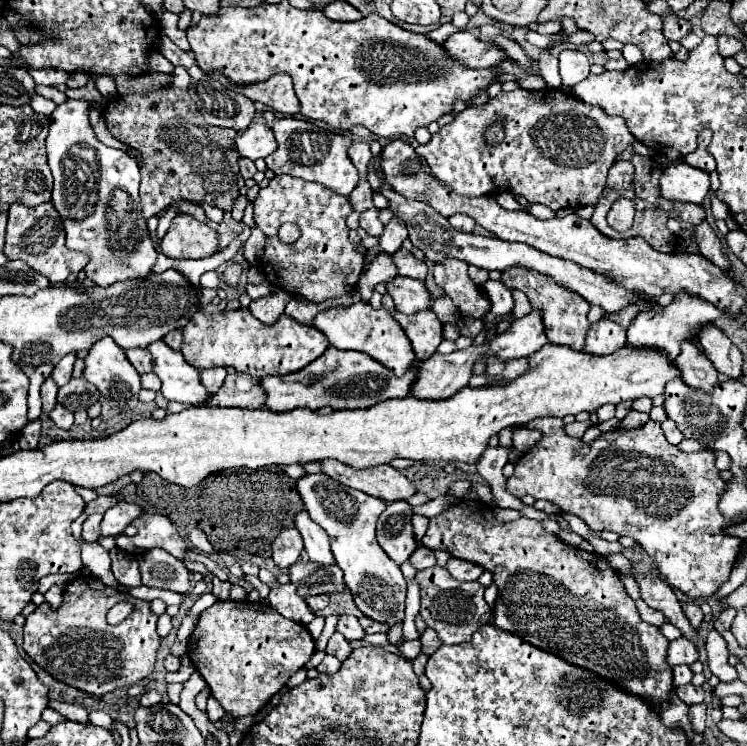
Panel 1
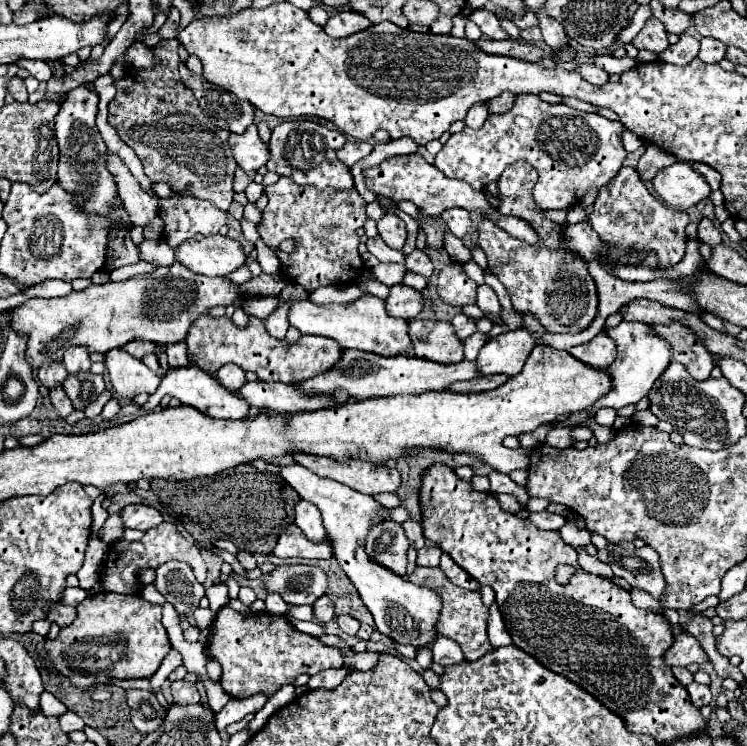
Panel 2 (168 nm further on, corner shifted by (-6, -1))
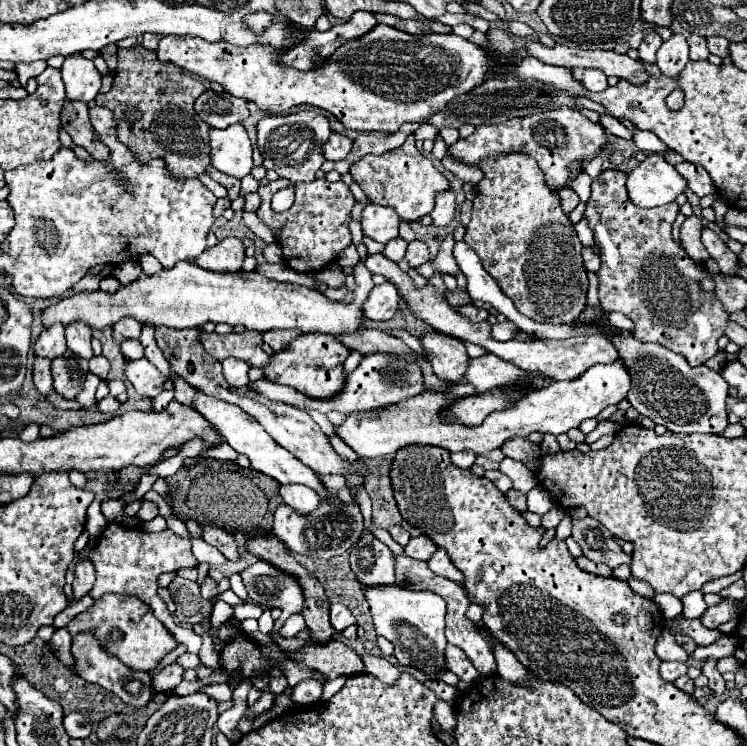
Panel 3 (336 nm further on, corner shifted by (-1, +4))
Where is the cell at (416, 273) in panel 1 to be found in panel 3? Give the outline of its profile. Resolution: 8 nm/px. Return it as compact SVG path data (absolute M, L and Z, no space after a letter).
M414 240L408 244L408 250L406 250L406 260L410 264L410 268L418 268L420 264L428 262L430 260L430 254L428 254L428 246L420 240Z

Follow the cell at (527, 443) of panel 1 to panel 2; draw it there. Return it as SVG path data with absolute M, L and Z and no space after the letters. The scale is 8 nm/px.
M561 427L561 429L551 429L545 443L551 447L557 447L557 449L565 449L565 447L571 447L573 441L569 437L569 429Z

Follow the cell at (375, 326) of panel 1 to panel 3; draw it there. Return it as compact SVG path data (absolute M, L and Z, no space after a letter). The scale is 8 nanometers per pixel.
M366 258L354 266L356 278L356 300L350 304L340 304L328 300L320 290L306 288L300 284L284 284L270 280L258 272L234 272L234 274L218 274L206 272L194 262L176 262L172 270L162 270L156 276L142 274L140 280L130 286L122 286L116 294L106 294L102 290L74 294L56 302L54 306L42 312L44 328L62 322L68 326L70 322L82 320L92 328L104 330L106 326L114 326L120 318L132 316L140 324L148 322L150 326L168 326L168 328L202 328L206 322L214 324L242 324L246 330L278 330L278 328L298 328L302 332L322 332L322 334L346 334L358 332L362 316L362 304L370 290L374 288L372 272L366 270Z

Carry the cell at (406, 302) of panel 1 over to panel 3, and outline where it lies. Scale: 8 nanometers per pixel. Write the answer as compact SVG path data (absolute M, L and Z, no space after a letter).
M384 282L384 284L372 288L366 302L362 304L362 314L368 320L386 322L396 314L398 306L400 306L400 300L402 298L400 298L398 290L390 282Z

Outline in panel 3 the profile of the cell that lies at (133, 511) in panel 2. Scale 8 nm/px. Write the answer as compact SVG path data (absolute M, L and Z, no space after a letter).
M142 502L142 508L138 512L138 520L140 522L148 522L148 520L154 520L158 516L158 506L154 502Z

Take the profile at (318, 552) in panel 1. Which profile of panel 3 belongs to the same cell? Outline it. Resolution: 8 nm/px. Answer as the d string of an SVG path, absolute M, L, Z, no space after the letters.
M280 486L280 496L288 506L298 510L298 514L310 514L318 508L318 494L310 490L308 486Z

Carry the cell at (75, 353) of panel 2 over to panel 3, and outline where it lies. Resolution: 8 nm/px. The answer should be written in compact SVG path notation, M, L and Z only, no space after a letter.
M72 322L72 326L66 326L66 344L76 356L82 356L86 360L92 358L90 338L90 328L84 322Z

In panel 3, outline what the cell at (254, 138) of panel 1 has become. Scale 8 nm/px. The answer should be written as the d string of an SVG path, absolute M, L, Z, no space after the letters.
M242 124L210 130L210 160L216 170L234 178L252 172L252 144Z

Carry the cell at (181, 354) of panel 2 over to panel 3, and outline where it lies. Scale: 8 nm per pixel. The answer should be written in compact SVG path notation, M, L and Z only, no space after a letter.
M172 374L170 378L174 380L174 396L176 396L176 400L194 408L194 388L190 384L182 382L182 378L178 378L176 374Z

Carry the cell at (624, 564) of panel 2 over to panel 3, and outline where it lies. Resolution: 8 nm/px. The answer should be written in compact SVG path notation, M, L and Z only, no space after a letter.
M586 516L582 520L572 518L572 538L580 544L582 554L592 562L602 562L610 568L620 564L630 564L632 556L624 554L614 536L594 518Z

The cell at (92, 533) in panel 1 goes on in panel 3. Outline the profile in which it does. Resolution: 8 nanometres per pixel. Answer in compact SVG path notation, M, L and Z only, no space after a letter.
M80 560L78 566L76 566L74 576L76 576L76 578L74 578L74 582L72 582L72 590L74 590L72 602L74 602L74 600L80 600L82 596L86 596L86 594L92 590L94 580L96 580L96 576L94 576L94 566L92 566L90 562L86 562L86 560Z

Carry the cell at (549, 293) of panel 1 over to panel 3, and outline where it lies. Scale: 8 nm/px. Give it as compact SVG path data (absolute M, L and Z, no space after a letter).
M500 154L498 158L486 158L482 160L480 170L484 172L484 178L478 182L472 220L466 228L464 242L476 250L484 268L524 316L536 322L572 324L586 306L588 278L580 256L582 244L574 224L560 208L558 192L546 186L540 166L528 154Z

